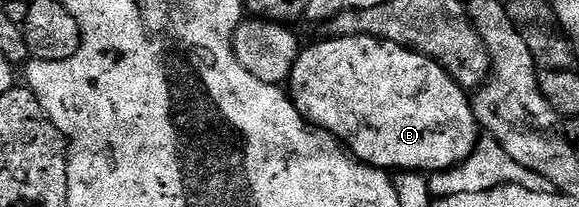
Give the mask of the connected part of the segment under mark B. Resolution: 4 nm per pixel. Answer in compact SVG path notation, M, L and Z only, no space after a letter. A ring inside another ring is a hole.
M329 38L324 41L317 42L314 46L306 45L302 49L301 53L297 55L297 62L293 66L293 73L289 75L287 83L287 93L292 98L295 108L305 117L306 122L316 126L318 130L326 130L328 134L332 134L338 143L348 147L357 161L363 162L375 170L386 172L449 170L452 166L460 167L461 162L467 160L467 156L471 156L479 137L477 118L473 114L473 103L470 95L461 89L461 85L438 62L422 54L417 54L413 50L403 48L399 44L391 44L378 38Z

